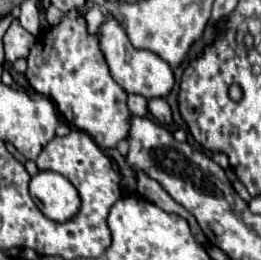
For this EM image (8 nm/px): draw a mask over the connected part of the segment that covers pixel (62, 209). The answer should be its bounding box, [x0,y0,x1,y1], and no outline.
[30,172,80,222]

